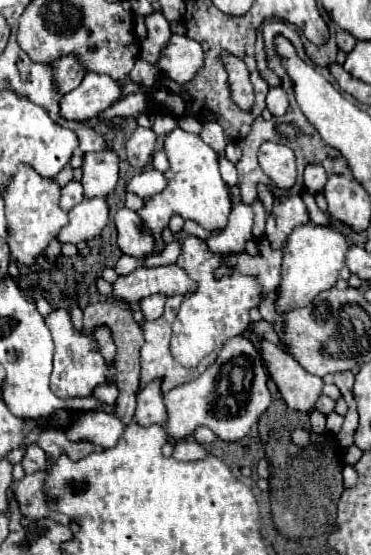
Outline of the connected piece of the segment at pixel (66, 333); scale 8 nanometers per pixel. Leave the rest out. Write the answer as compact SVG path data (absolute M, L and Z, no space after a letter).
M54 310L46 316L46 326L52 332L54 338L54 370L50 378L50 390L58 398L76 398L76 396L90 396L96 384L102 384L106 380L114 380L114 366L106 366L100 348L94 338L88 338L80 332L74 332L70 314L66 310Z

